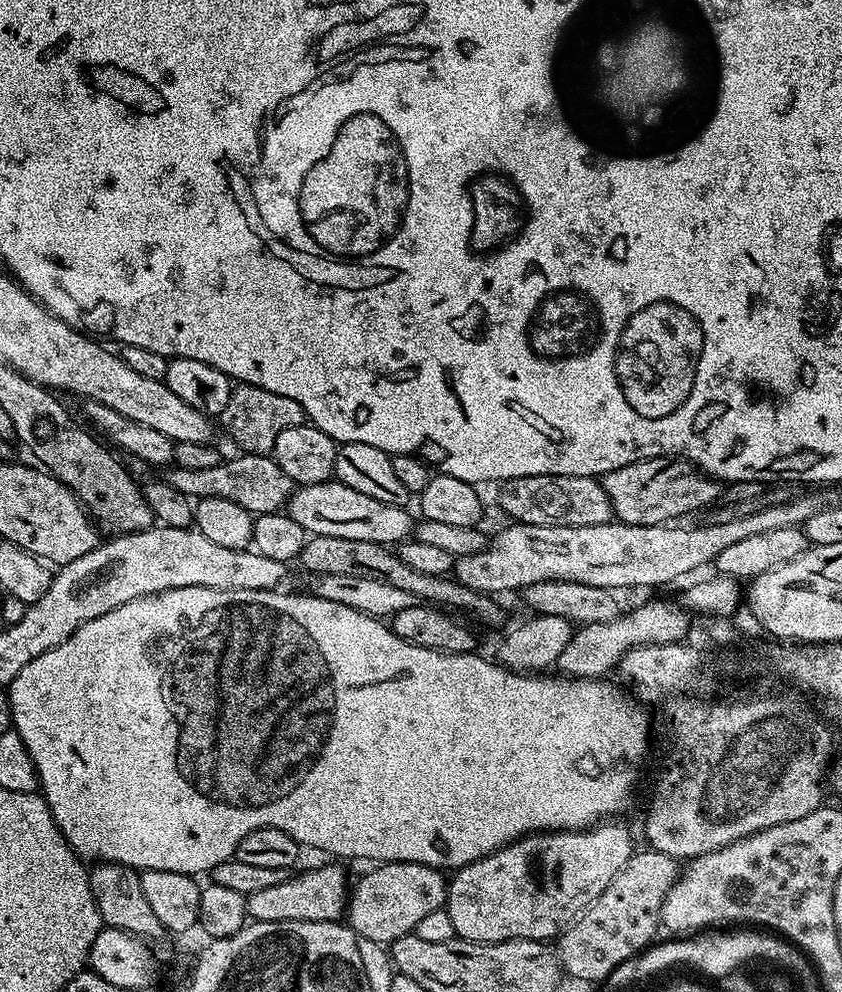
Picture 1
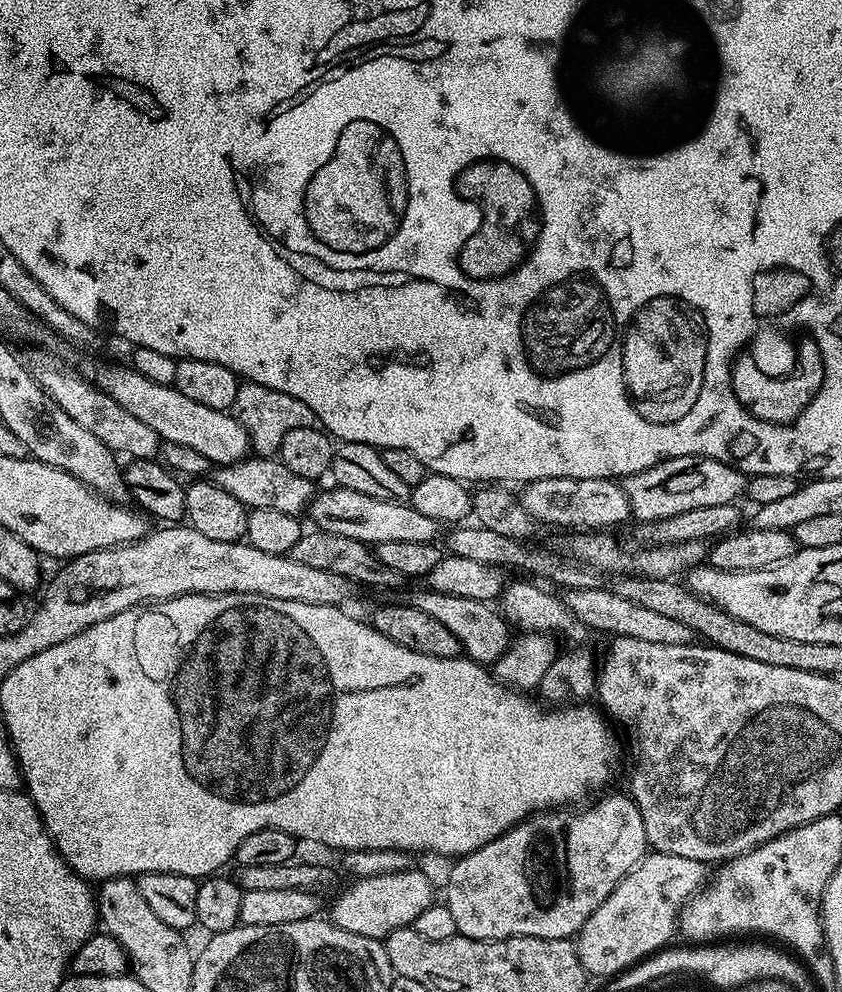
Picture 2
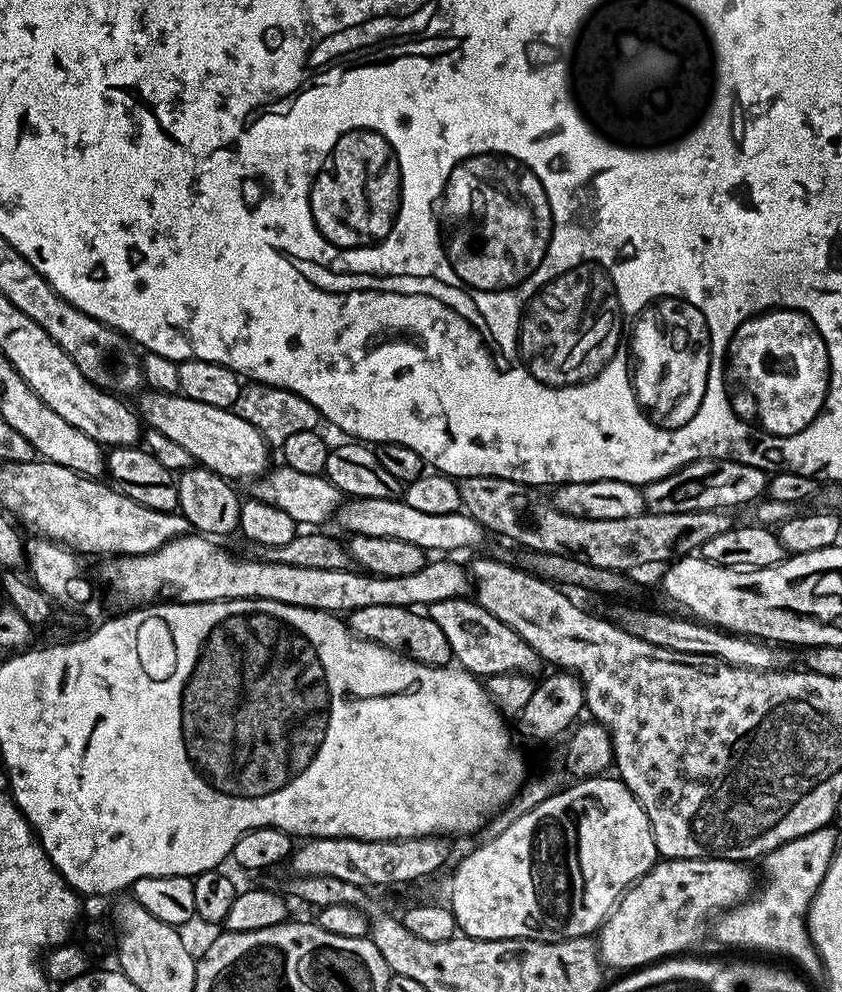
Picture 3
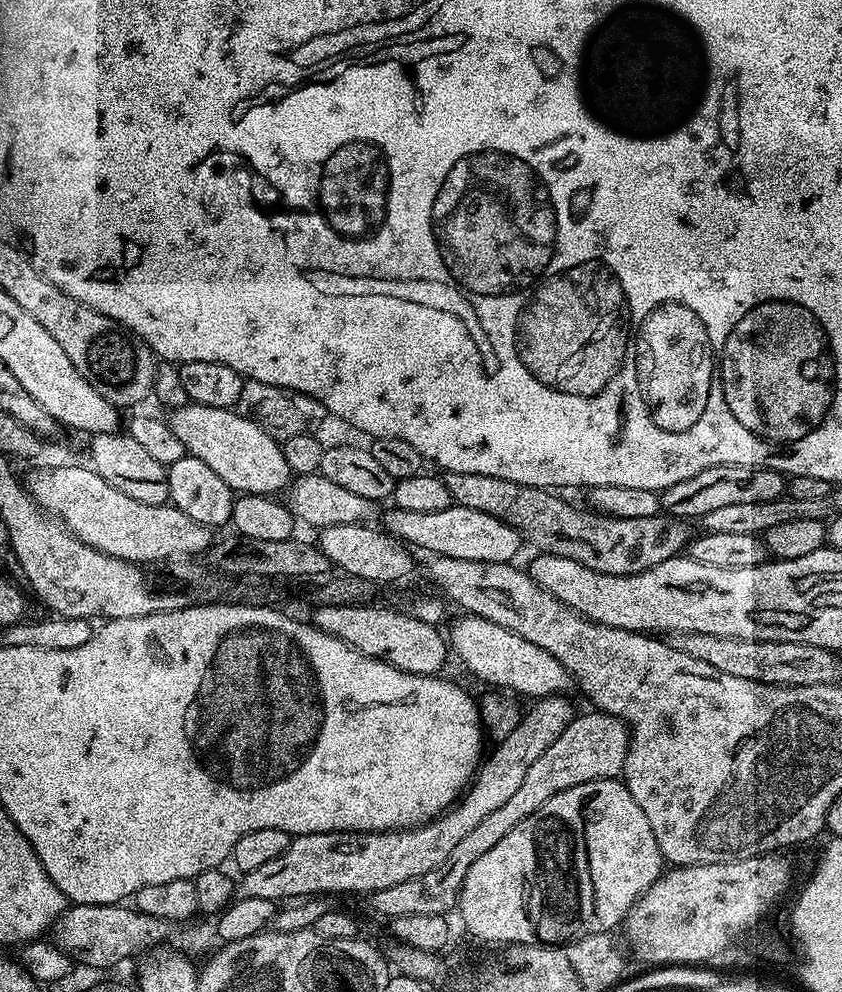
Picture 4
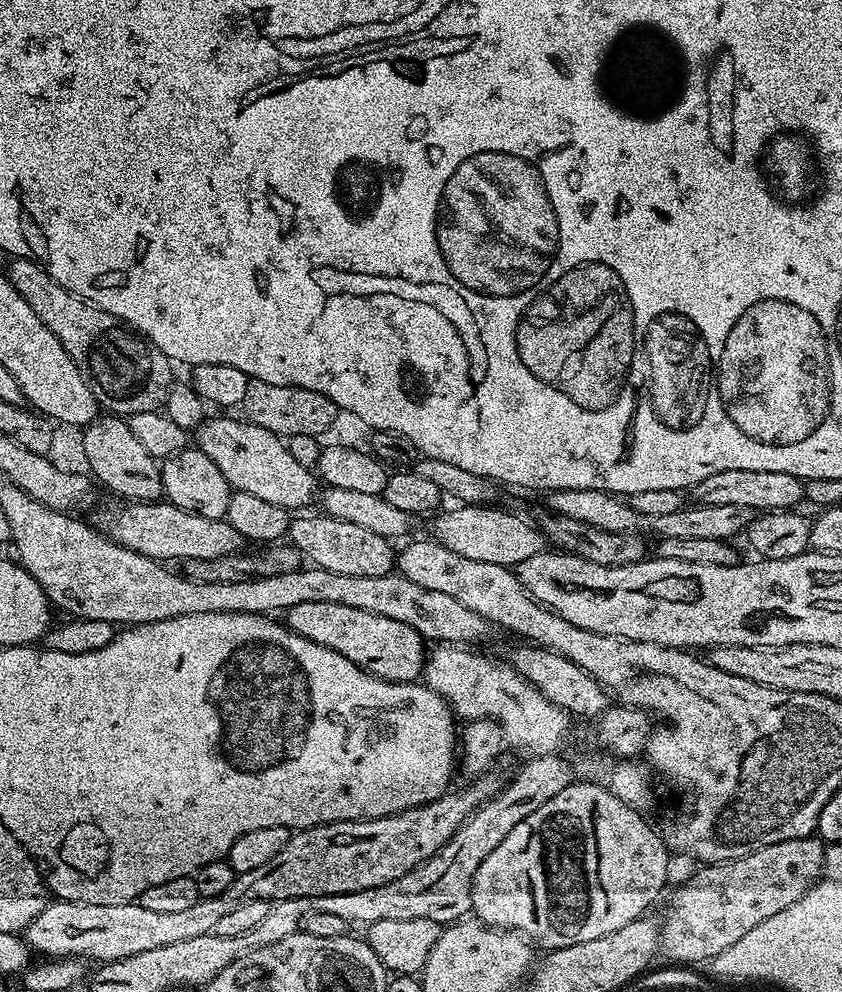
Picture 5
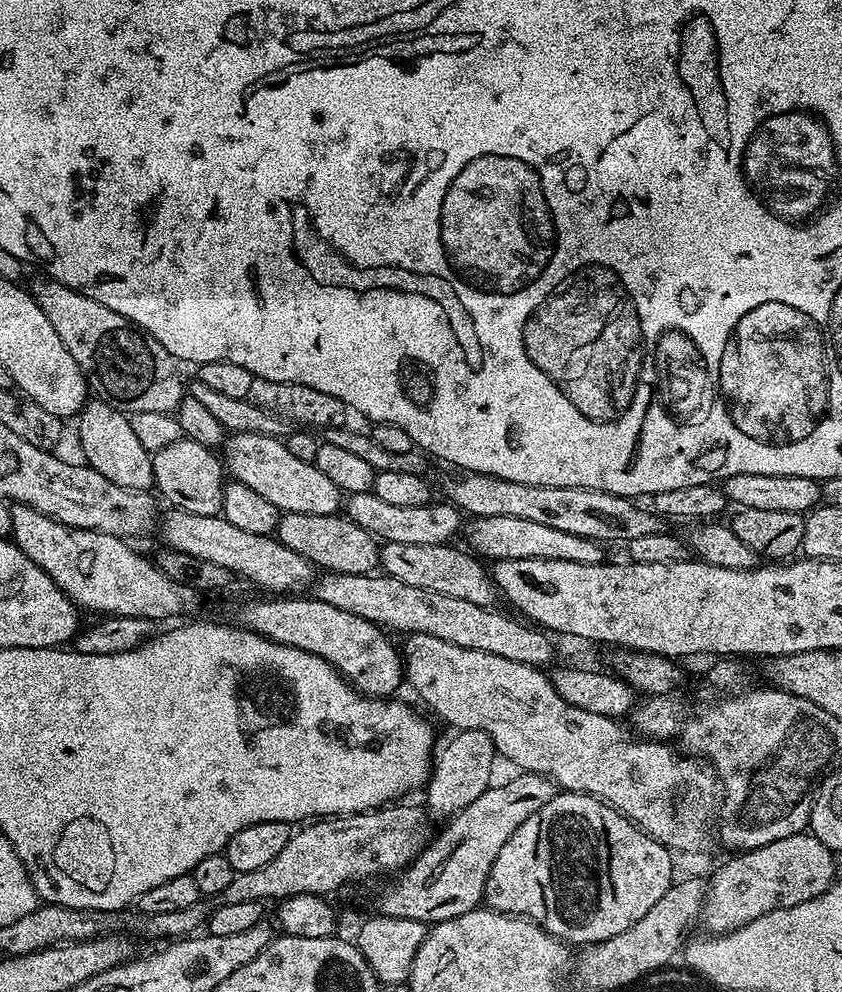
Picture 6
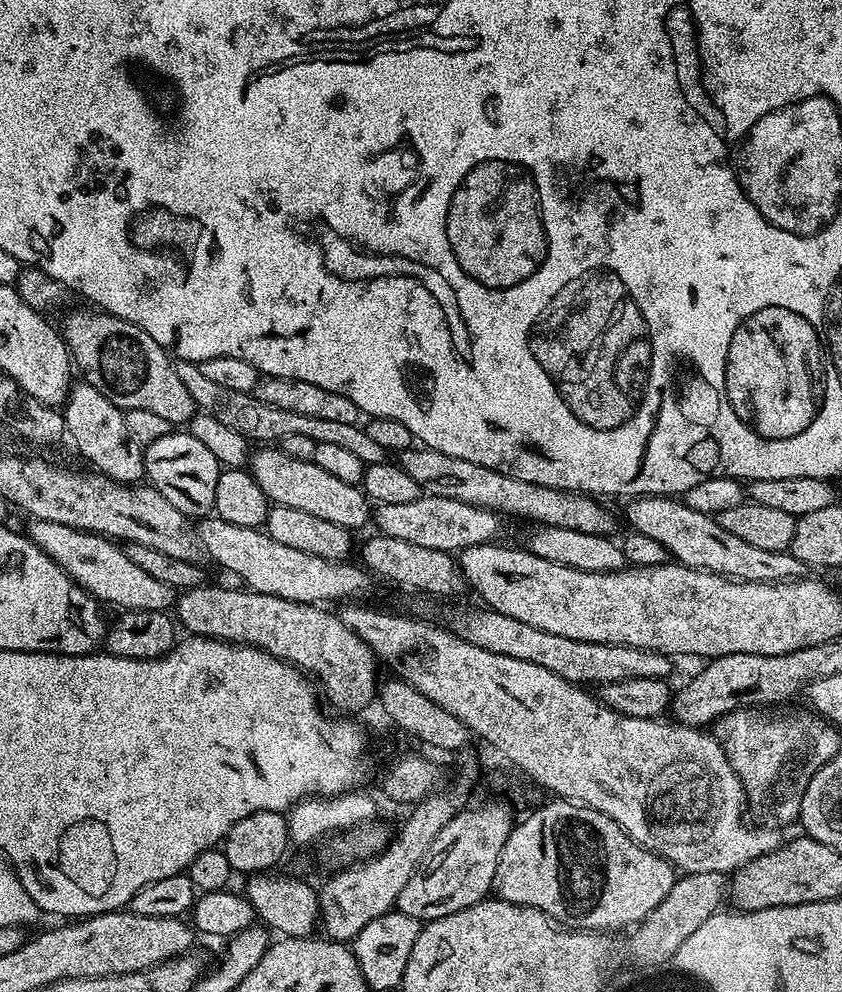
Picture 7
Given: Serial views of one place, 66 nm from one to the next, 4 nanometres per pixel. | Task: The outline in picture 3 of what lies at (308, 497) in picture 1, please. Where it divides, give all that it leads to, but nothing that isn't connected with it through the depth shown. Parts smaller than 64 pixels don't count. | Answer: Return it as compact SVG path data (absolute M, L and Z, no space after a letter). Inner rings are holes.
M348 498L341 503L334 520L352 536L399 538L401 542L414 542L414 546L429 554L456 554L452 552L459 548L478 547L486 537L486 529L464 510L454 514L426 514L406 506L402 498Z

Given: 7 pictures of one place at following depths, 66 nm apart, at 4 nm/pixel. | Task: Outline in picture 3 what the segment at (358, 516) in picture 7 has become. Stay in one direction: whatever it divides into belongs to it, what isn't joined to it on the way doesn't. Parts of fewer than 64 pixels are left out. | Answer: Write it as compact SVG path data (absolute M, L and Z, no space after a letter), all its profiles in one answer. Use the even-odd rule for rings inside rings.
M144 390L139 393L138 399L141 421L148 428L166 434L166 438L190 450L193 461L199 467L209 468L229 482L248 482L268 471L270 445L257 428L250 426L250 422L246 422L246 418L239 416L233 409L206 406L206 402L194 402L194 398L186 398L175 392Z

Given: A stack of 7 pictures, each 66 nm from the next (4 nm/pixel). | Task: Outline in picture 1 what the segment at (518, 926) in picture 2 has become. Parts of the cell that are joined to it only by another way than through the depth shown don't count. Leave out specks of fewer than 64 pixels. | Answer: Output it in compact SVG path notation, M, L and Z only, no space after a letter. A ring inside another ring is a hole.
M604 822L599 826L585 828L582 832L533 832L531 836L524 836L521 840L515 840L513 844L508 844L505 848L499 848L496 852L492 852L486 858L482 858L478 862L470 862L464 868L455 869L454 875L448 880L448 902L447 909L450 914L450 922L454 922L454 930L457 937L462 940L477 940L483 944L493 944L494 942L502 942L503 940L542 940L545 942L559 937L560 933L580 915L584 909L595 902L602 894L602 890L606 890L606 886L610 886L610 882L614 882L621 870L626 866L626 862L634 854L632 848L632 836L628 833L628 828L624 824L616 824L620 822Z

